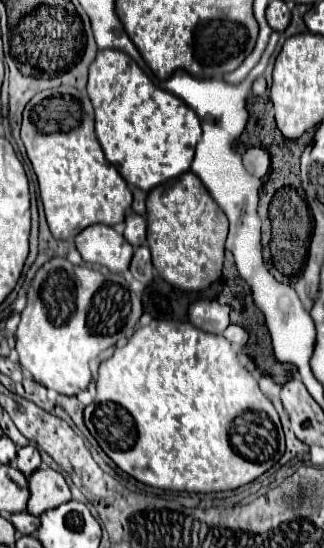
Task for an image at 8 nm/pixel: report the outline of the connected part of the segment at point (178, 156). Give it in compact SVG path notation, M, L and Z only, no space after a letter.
M99 50L97 58L89 66L89 80L87 80L87 94L95 108L95 132L97 140L107 156L107 160L117 168L123 180L131 186L137 186L145 192L155 188L169 178L185 174L193 162L195 146L201 138L201 124L193 110L187 108L183 100L177 96L157 88L147 74L123 52L117 50Z

